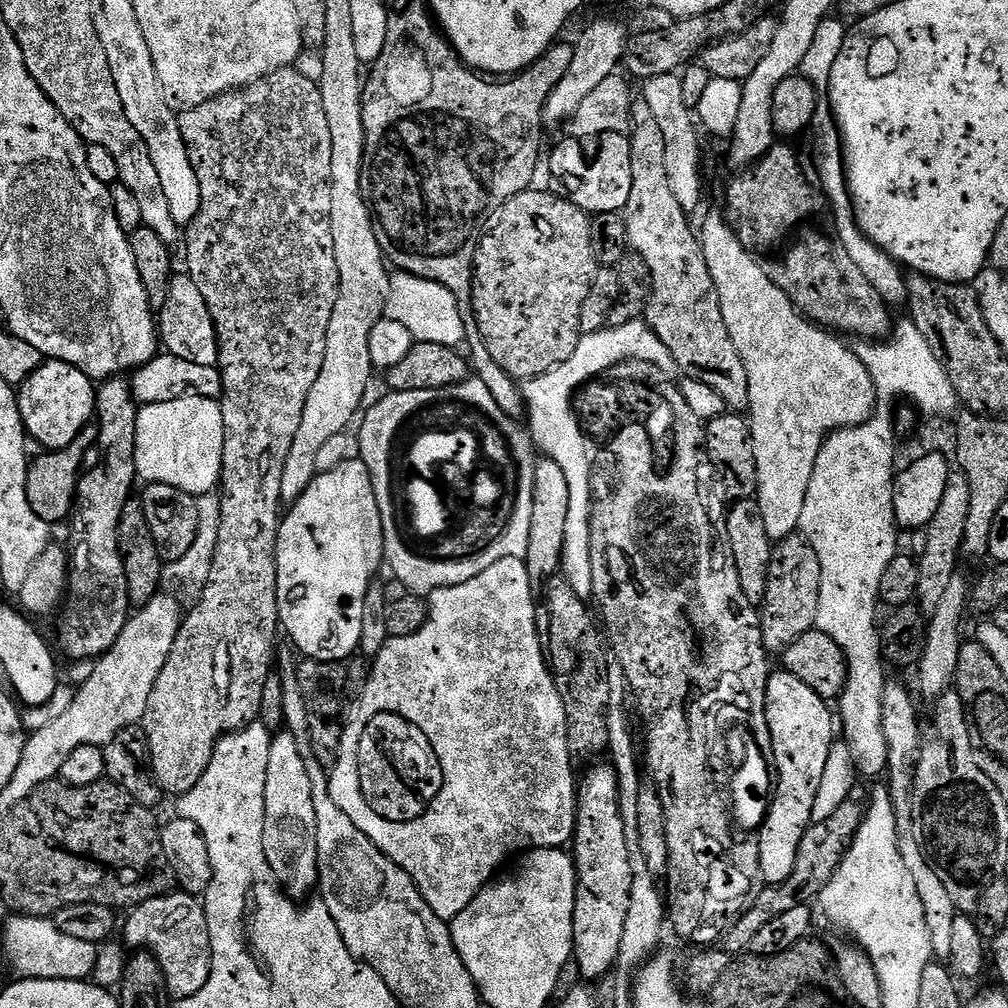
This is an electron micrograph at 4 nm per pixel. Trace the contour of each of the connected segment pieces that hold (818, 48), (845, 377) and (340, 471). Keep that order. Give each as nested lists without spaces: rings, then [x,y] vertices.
[[[825,17],[825,20],[819,24],[818,31],[814,34],[814,41],[811,42],[810,49],[806,50],[806,55],[800,63],[799,75],[806,77],[815,86],[815,90],[819,94],[814,118],[808,131],[809,138],[812,138],[814,154],[819,159],[820,164],[818,184],[830,207],[834,234],[840,245],[846,250],[846,254],[855,262],[856,256],[868,256],[868,252],[876,252],[876,256],[882,256],[885,252],[866,238],[864,232],[858,227],[856,216],[852,212],[852,199],[848,193],[847,173],[844,171],[842,141],[835,116],[832,113],[832,104],[827,96],[830,71],[832,71],[834,63],[838,60],[838,54],[841,53],[842,46],[845,44],[848,28],[842,24],[844,22],[841,19],[835,18],[836,20],[834,20],[833,18],[835,17]]]
[[[717,212],[710,213],[704,225],[698,228],[700,252],[706,258],[706,266],[714,282],[730,342],[734,342],[734,350],[738,350],[742,366],[746,366],[746,382],[750,382],[746,412],[750,417],[754,462],[758,462],[758,486],[754,499],[762,510],[762,519],[766,521],[768,539],[779,542],[799,529],[802,506],[806,506],[806,490],[810,490],[810,474],[814,470],[814,462],[818,462],[818,450],[822,450],[824,441],[839,428],[856,428],[872,417],[878,403],[876,387],[855,351],[851,347],[848,349],[839,335],[821,328],[797,312],[790,298],[782,294],[774,282],[770,282],[766,270],[762,270],[755,256],[742,246],[736,229]]]
[[[347,460],[329,472],[322,472],[315,476],[306,486],[306,490],[297,498],[296,503],[291,505],[283,513],[278,530],[278,542],[276,543],[276,597],[278,598],[278,614],[280,615],[280,628],[292,639],[291,647],[301,657],[322,662],[344,662],[359,649],[362,638],[362,618],[364,617],[364,603],[366,602],[366,590],[377,579],[376,571],[380,564],[385,563],[384,558],[384,535],[382,534],[382,514],[378,510],[378,498],[374,494],[374,486],[370,478],[370,470],[364,461]]]

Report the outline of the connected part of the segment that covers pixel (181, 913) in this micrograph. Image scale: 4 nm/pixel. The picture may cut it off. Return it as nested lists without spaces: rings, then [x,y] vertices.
[[[173,890],[166,896],[142,902],[127,916],[128,921],[122,924],[125,942],[132,950],[152,953],[164,971],[169,997],[185,1000],[206,986],[212,973],[210,926],[206,926],[203,903],[195,895]]]

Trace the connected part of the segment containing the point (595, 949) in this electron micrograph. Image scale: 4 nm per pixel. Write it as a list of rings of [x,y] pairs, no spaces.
[[[593,763],[578,784],[576,794],[576,830],[574,833],[574,859],[576,862],[576,901],[574,902],[574,938],[572,954],[574,968],[580,971],[581,981],[600,980],[616,967],[618,950],[622,946],[622,930],[626,930],[626,910],[630,910],[632,863],[626,842],[626,826],[618,806],[618,778],[611,763]]]

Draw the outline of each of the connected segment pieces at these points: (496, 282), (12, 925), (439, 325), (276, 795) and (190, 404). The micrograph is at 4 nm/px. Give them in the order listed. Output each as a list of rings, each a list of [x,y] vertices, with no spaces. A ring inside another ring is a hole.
[[[529,190],[519,192],[514,198],[510,198],[501,204],[499,208],[492,209],[486,217],[484,232],[479,233],[476,245],[476,258],[472,261],[472,296],[474,317],[477,318],[478,328],[481,330],[482,339],[486,342],[486,347],[490,350],[491,357],[498,362],[498,366],[512,376],[517,382],[532,382],[537,378],[545,376],[547,372],[557,368],[578,346],[581,338],[580,323],[578,317],[582,314],[582,302],[586,302],[586,294],[590,294],[590,286],[596,277],[597,262],[594,258],[594,246],[592,245],[592,221],[589,213],[583,212],[578,206],[574,206],[570,201],[563,200],[561,196],[553,196],[551,191],[536,192]]]
[[[9,915],[4,924],[4,956],[17,973],[26,980],[88,980],[96,968],[97,945],[70,938],[56,928],[51,919],[42,916]]]
[[[397,271],[389,279],[386,316],[410,330],[413,341],[438,342],[447,348],[456,348],[465,343],[463,322],[458,314],[454,294],[450,294],[450,290],[443,288],[438,282],[411,276],[409,272]]]
[[[280,730],[273,735],[270,746],[270,762],[266,766],[266,818],[262,830],[262,850],[270,862],[270,870],[285,896],[300,902],[303,896],[311,897],[317,891],[320,871],[318,870],[318,818],[314,818],[314,796],[310,794],[310,778],[306,774],[304,756],[291,732]]]
[[[191,396],[178,398],[174,402],[145,404],[136,414],[136,474],[148,484],[174,486],[194,497],[207,496],[220,482],[220,446],[222,425],[220,423],[220,401]]]

